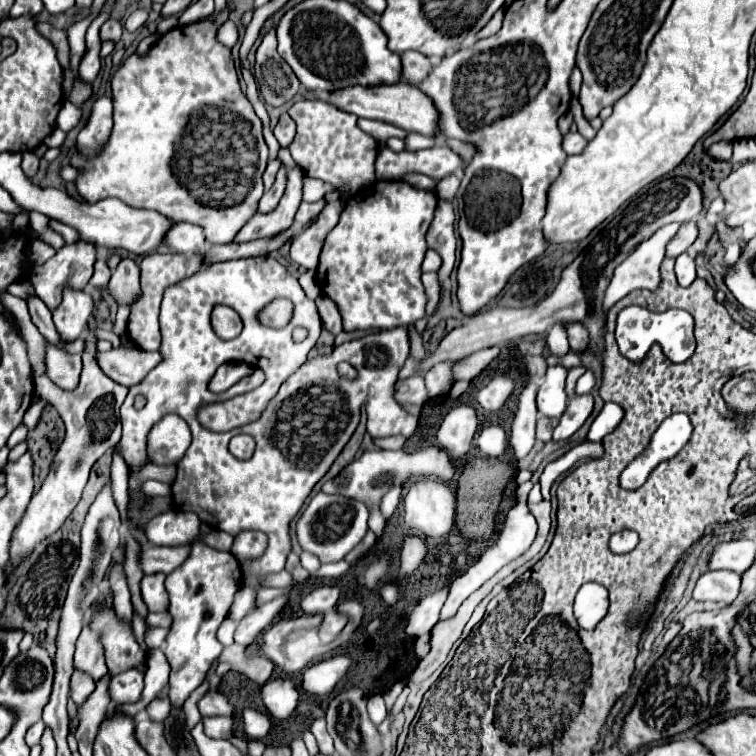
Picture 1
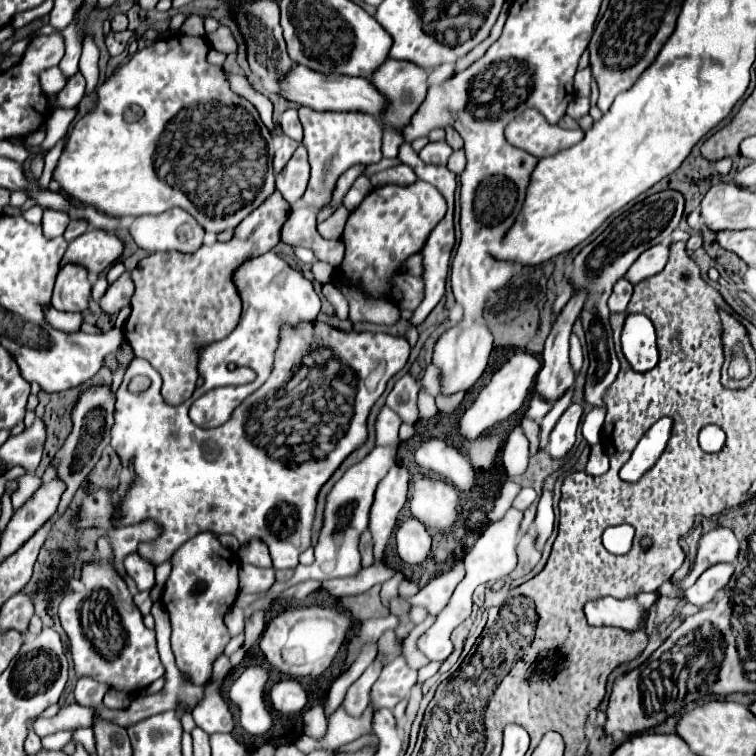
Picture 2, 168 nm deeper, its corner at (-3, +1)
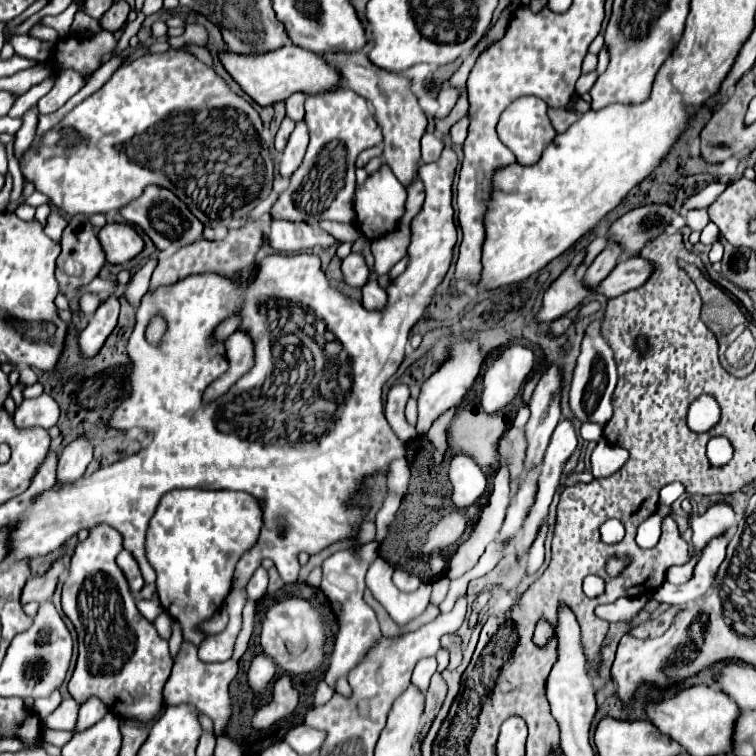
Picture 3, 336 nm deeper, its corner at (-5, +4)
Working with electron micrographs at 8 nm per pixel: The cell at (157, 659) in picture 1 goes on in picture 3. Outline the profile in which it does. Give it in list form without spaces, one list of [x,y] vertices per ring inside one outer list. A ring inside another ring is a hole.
[[[44,730],[42,738],[54,746],[64,746],[70,738],[72,738],[72,732],[64,732],[64,730]]]

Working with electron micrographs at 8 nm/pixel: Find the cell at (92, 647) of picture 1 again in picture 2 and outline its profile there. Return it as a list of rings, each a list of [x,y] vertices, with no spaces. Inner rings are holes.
[[[86,677],[86,679],[80,679],[76,683],[74,697],[76,697],[76,703],[82,705],[82,707],[100,707],[106,691],[108,691],[108,687]]]

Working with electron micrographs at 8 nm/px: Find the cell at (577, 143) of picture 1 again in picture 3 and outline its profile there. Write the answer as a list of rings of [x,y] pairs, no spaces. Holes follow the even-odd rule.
[[[524,96],[524,98],[514,100],[502,112],[500,122],[498,122],[498,138],[502,140],[502,144],[506,144],[514,152],[518,164],[522,166],[538,162],[544,148],[554,140],[554,136],[556,136],[556,130],[548,118],[548,104],[536,96]]]

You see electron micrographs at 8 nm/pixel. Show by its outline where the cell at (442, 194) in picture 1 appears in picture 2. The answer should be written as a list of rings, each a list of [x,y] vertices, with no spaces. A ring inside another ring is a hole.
[[[458,149],[450,155],[448,159],[448,169],[454,171],[456,175],[460,175],[464,171],[464,165],[466,165],[466,159],[464,159],[464,149]]]

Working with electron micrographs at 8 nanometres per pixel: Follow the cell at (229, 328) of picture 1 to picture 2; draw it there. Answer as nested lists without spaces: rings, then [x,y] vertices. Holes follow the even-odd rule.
[[[274,191],[236,227],[230,241],[202,245],[194,253],[152,253],[130,273],[136,291],[124,335],[134,347],[134,355],[144,357],[160,373],[162,397],[170,405],[180,405],[192,395],[202,347],[228,337],[236,329],[242,315],[242,301],[232,277],[244,261],[268,253],[280,241],[280,225],[286,221],[288,211],[290,205],[286,199],[280,191]]]

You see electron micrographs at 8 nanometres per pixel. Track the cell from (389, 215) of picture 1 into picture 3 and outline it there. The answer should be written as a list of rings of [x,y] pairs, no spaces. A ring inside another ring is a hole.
[[[384,164],[378,172],[370,174],[368,180],[356,190],[356,214],[358,214],[358,228],[360,232],[376,240],[380,236],[386,236],[398,228],[398,222],[402,220],[406,212],[406,186],[394,178],[394,172]]]

